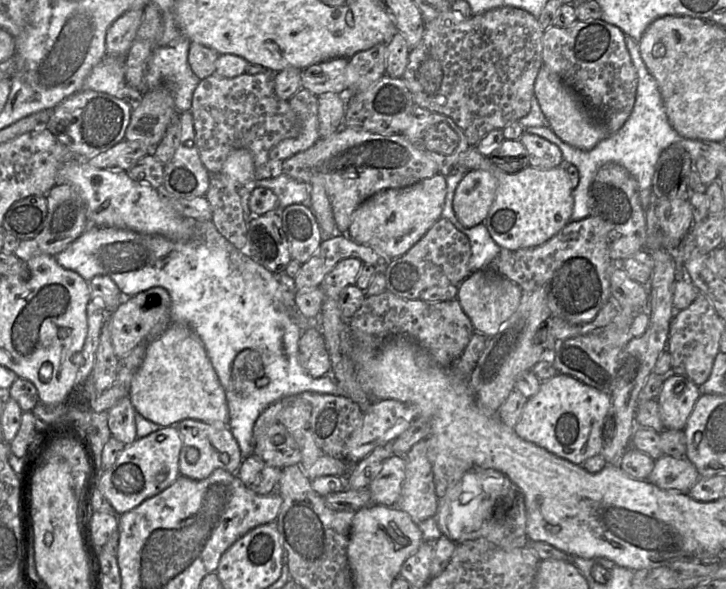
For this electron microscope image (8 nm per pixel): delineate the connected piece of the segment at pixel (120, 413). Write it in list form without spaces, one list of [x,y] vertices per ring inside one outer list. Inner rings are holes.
[[[129,396],[120,399],[108,411],[108,427],[111,436],[125,445],[137,439],[135,414],[136,410]]]

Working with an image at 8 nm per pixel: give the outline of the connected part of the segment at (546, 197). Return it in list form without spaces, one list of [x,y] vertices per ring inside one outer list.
[[[470,146],[460,155],[454,171],[470,170],[485,170],[497,179],[496,196],[484,223],[500,247],[516,251],[539,246],[571,221],[574,197],[566,164],[551,169],[527,165],[516,173],[507,173],[488,156],[481,154],[476,146]]]

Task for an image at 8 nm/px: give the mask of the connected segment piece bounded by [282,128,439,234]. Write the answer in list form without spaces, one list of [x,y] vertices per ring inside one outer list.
[[[340,128],[327,138],[319,139],[309,149],[282,162],[283,173],[297,181],[323,184],[332,204],[337,233],[346,234],[354,211],[366,199],[390,188],[404,188],[439,173],[437,163],[417,149],[402,133],[384,135],[355,128]]]

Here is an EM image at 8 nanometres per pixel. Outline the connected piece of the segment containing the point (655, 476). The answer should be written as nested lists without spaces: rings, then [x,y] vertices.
[[[663,455],[654,460],[654,467],[647,480],[663,490],[687,493],[699,477],[695,465],[685,456],[675,458]]]

